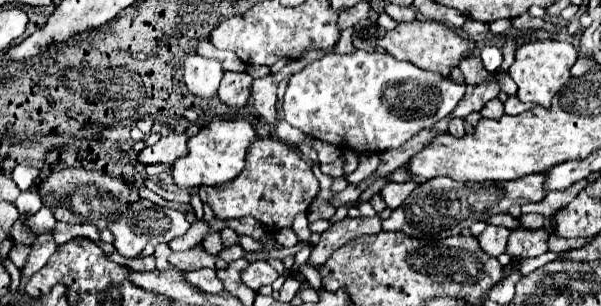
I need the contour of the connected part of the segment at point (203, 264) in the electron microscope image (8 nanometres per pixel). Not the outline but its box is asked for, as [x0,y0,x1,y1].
[169,246,227,272]

